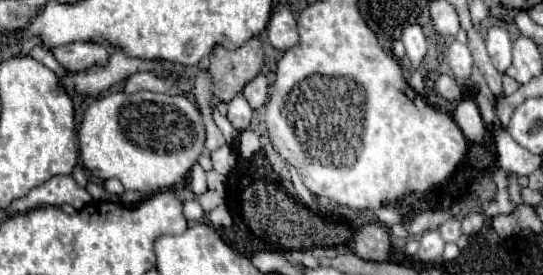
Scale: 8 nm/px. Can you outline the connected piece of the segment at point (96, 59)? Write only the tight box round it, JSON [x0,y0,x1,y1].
[51,42,109,72]

